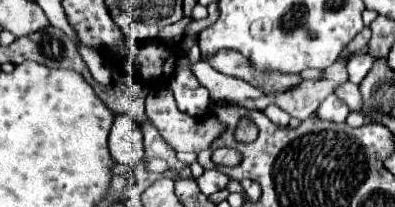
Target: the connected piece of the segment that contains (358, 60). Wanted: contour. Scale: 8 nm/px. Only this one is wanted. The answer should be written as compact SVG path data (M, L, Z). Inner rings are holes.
M361 54L361 56L351 58L351 60L349 60L349 64L347 64L349 82L359 84L359 82L365 78L365 74L371 70L373 62L375 62L375 58L373 58L373 56L369 56L369 54Z

